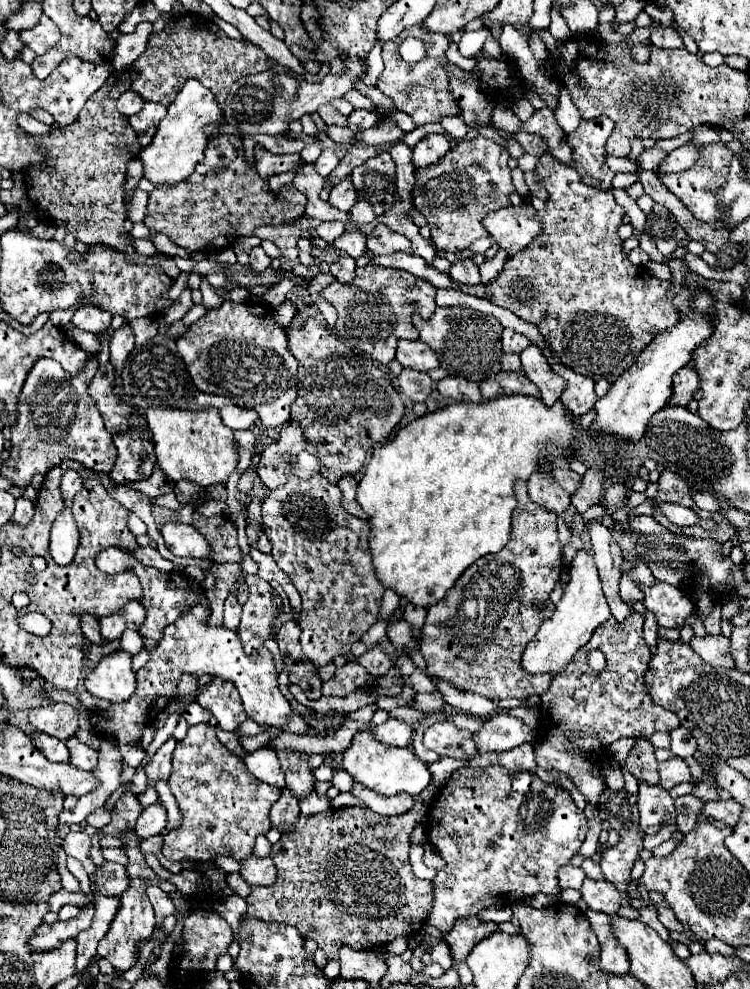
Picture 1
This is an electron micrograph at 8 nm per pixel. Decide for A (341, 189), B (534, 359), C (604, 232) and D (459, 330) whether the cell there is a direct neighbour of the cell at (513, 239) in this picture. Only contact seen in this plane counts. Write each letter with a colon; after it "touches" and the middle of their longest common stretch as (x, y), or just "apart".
A: apart
B: apart
C: touches (534, 237)
D: apart

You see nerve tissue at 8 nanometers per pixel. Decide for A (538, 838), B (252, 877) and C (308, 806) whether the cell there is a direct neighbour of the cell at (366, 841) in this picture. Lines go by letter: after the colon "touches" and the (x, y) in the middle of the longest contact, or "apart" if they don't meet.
A: touches (432, 903)
B: touches (275, 875)
C: touches (315, 814)

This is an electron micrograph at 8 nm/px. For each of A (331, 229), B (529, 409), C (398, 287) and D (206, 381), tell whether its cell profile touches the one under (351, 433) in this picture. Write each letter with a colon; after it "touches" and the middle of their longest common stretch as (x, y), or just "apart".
A: apart
B: touches (374, 445)
C: touches (356, 351)
D: touches (295, 374)

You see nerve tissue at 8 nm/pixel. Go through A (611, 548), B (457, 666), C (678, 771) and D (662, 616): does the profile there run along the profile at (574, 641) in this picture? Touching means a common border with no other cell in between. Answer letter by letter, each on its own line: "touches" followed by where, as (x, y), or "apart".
A: touches (601, 583)
B: touches (527, 646)
C: apart
D: apart

